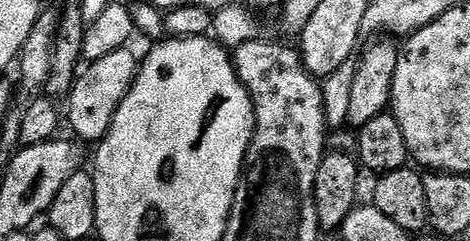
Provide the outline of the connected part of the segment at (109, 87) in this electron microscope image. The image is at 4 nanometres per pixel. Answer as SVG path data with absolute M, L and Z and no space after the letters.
M131 48L114 50L109 56L101 56L90 63L87 71L80 73L69 92L71 97L71 114L69 110L69 126L80 134L84 143L99 142L106 139L111 131L113 116L117 116L117 108L121 108L121 100L135 83L141 65L140 55L135 55Z

